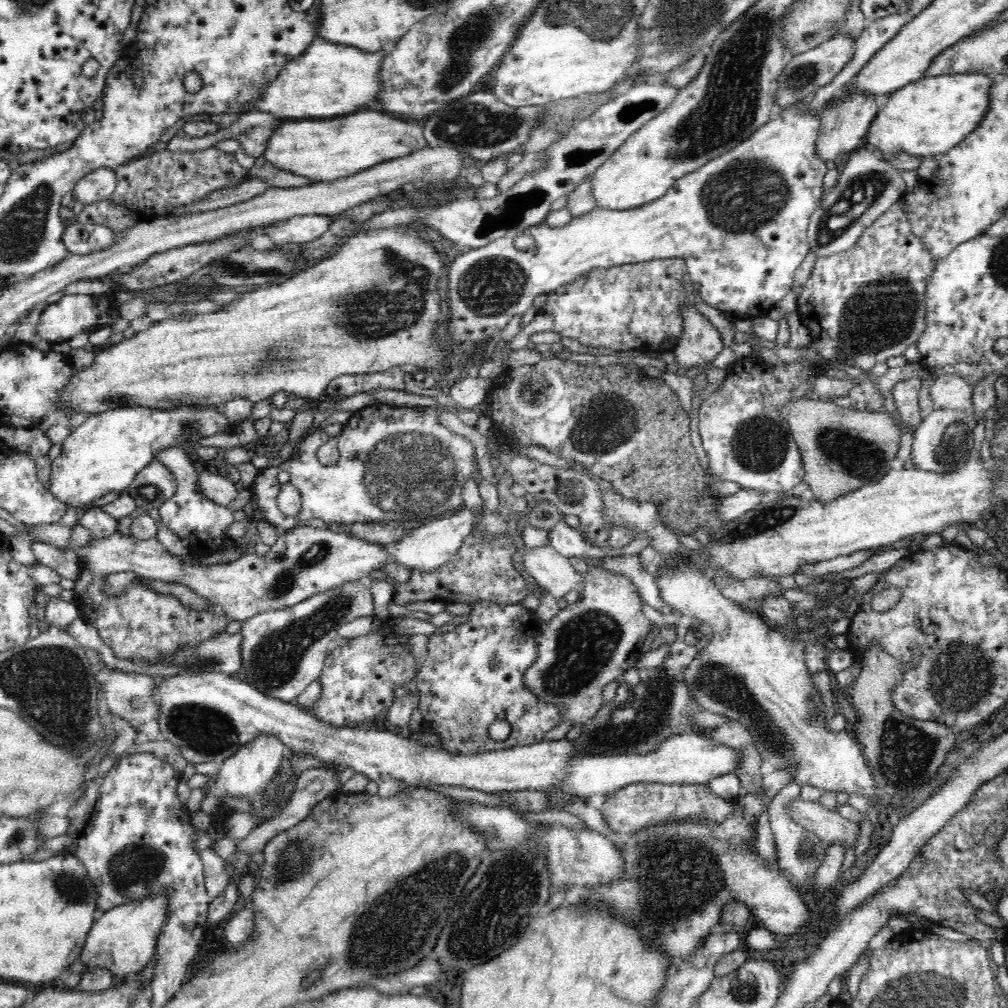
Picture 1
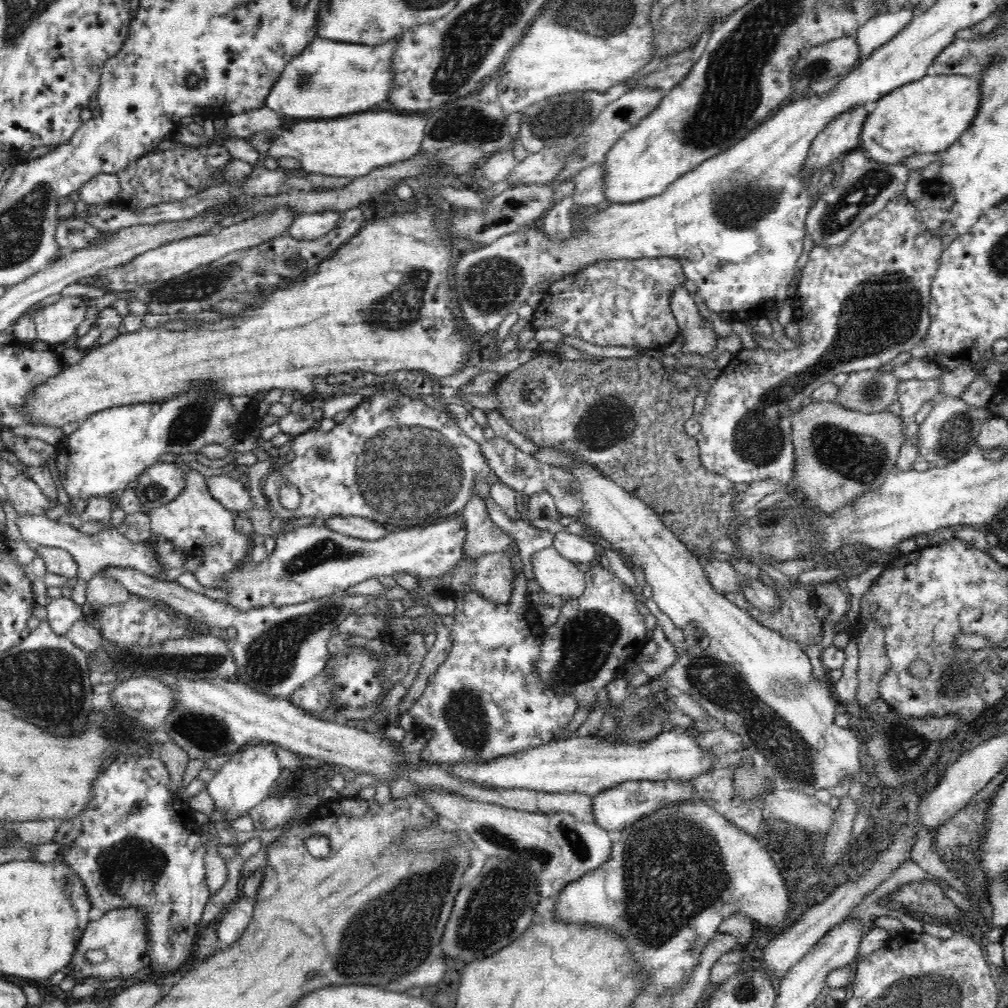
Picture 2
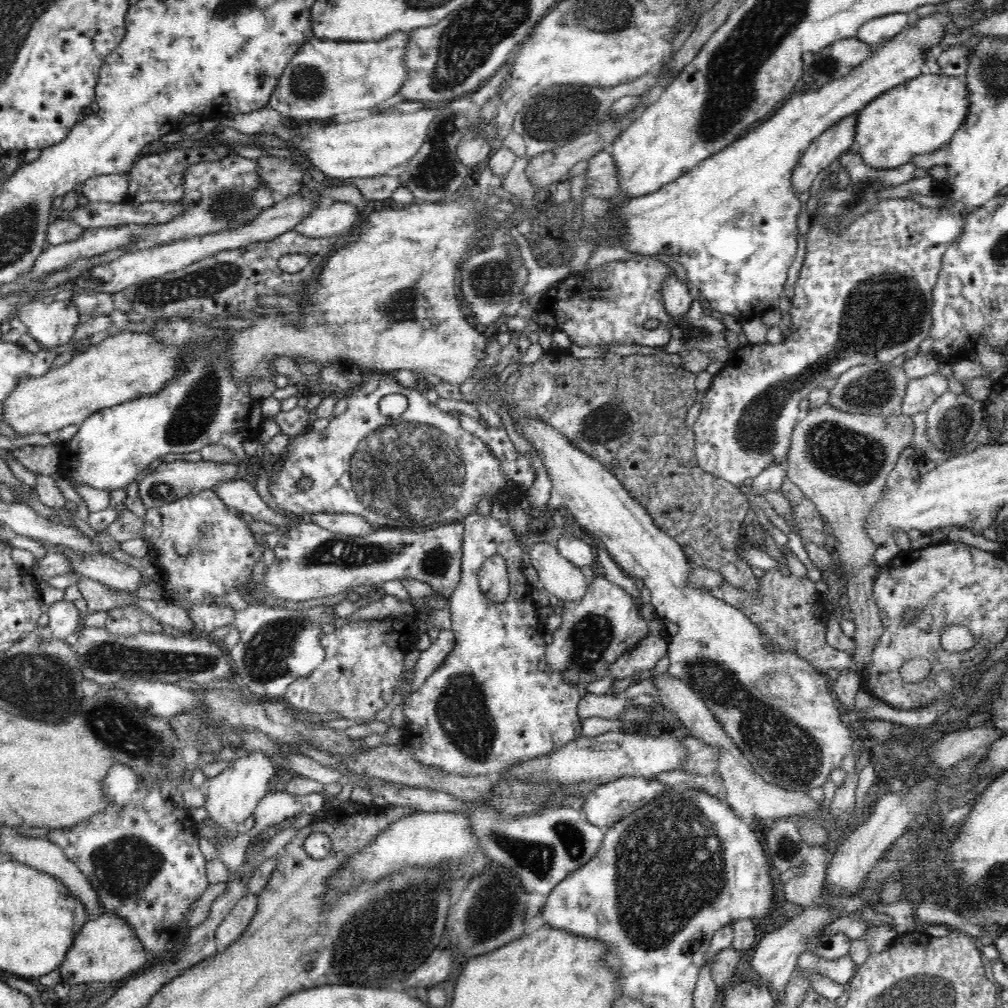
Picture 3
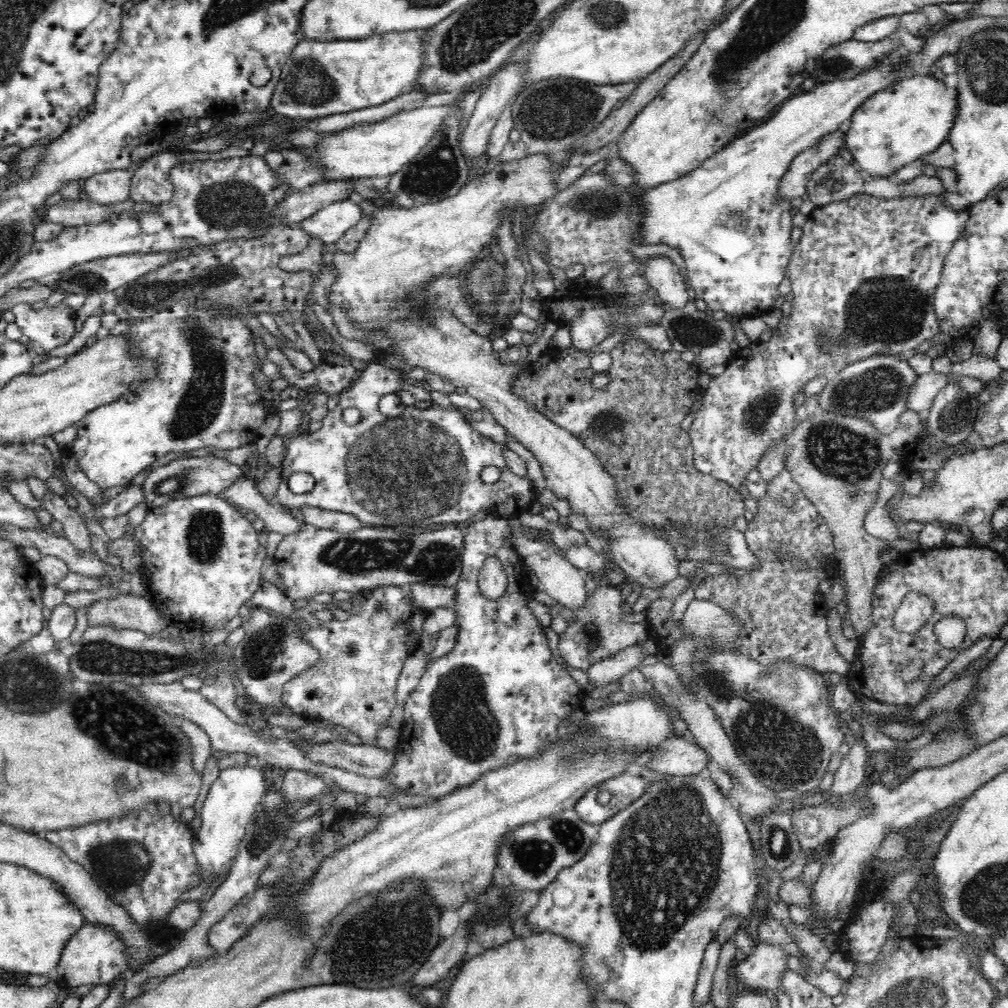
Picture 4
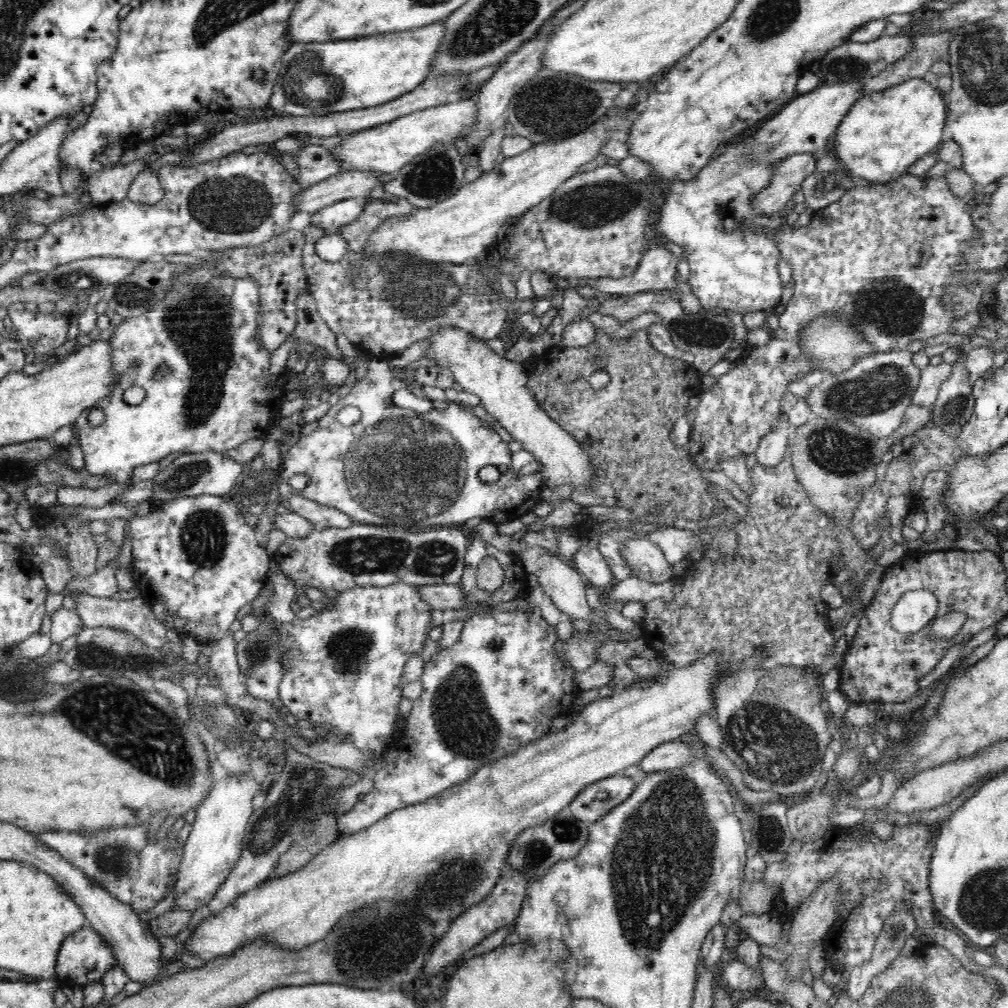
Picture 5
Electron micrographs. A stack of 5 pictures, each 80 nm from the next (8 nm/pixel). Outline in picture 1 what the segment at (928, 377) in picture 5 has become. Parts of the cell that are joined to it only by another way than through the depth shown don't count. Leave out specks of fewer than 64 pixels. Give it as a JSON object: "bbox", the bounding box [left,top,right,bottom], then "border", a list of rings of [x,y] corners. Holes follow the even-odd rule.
{"bbox":[891,377,924,430],"border":[[[913,377],[898,381],[891,391],[900,421],[904,421],[908,429],[915,430],[924,420],[920,416],[920,406],[918,405],[920,404],[920,390],[922,390],[922,379]]]}

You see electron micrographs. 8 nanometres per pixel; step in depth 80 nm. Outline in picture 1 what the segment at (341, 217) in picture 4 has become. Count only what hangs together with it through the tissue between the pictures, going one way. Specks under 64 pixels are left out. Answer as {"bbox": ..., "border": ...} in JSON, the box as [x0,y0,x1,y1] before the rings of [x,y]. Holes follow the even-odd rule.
{"bbox":[264,215,333,244],"border":[[[330,215],[294,216],[270,226],[264,234],[273,244],[306,244],[322,236],[333,224]]]}

